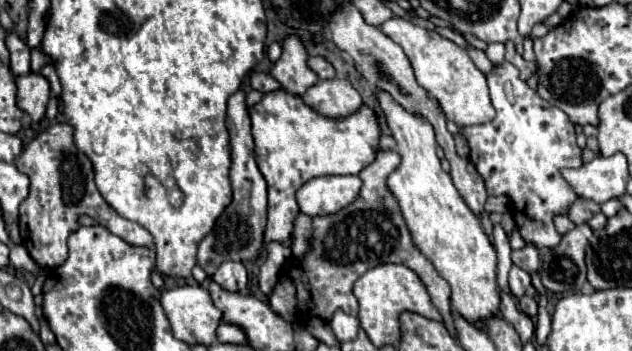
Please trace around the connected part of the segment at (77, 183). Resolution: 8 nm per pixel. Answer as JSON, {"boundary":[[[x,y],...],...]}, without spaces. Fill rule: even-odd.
{"boundary":[[[56,123],[42,131],[16,159],[16,167],[20,173],[26,173],[30,179],[30,195],[20,205],[20,233],[24,247],[28,249],[30,257],[44,267],[54,269],[56,265],[62,265],[66,261],[66,241],[68,233],[78,229],[78,217],[80,213],[92,215],[100,225],[108,227],[112,233],[120,237],[128,237],[130,245],[140,245],[154,249],[152,235],[132,223],[122,219],[118,213],[114,213],[106,201],[100,197],[100,193],[94,189],[92,181],[92,165],[84,153],[80,153],[74,145],[74,129],[66,123]],[[104,205],[104,213],[110,213],[110,219],[102,219],[98,215],[98,207]]]}

